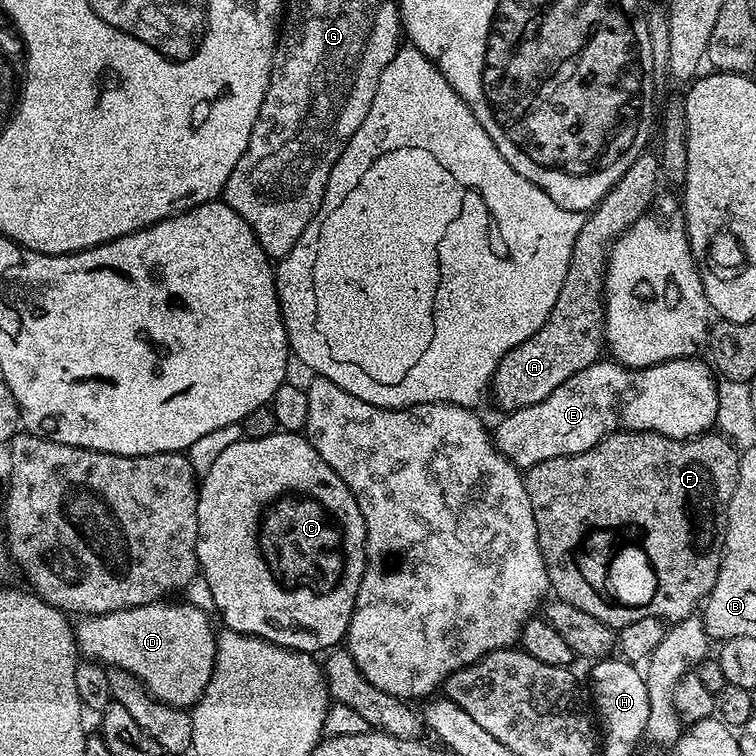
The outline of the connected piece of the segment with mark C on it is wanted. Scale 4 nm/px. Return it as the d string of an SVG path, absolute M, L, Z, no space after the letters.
M277 430L272 436L258 438L257 440L243 439L234 442L234 446L222 450L218 454L214 466L203 473L198 484L198 542L196 543L196 562L199 571L209 583L210 591L215 602L215 611L220 612L224 619L225 629L241 632L247 636L261 636L272 644L283 648L293 648L296 652L309 654L323 653L332 650L336 644L345 639L350 626L352 610L356 605L356 594L364 573L364 519L358 510L358 502L354 494L346 486L334 470L330 470L328 463L314 450L314 446L303 435L294 432L281 432Z

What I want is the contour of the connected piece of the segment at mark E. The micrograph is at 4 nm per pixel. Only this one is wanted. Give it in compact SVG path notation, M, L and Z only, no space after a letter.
M700 358L664 360L648 368L604 363L594 363L566 378L566 382L562 382L554 394L542 398L542 402L507 413L496 432L494 428L496 449L511 464L527 470L550 458L582 454L619 428L691 440L694 436L705 435L717 423L718 380L713 369L705 361L704 365Z

